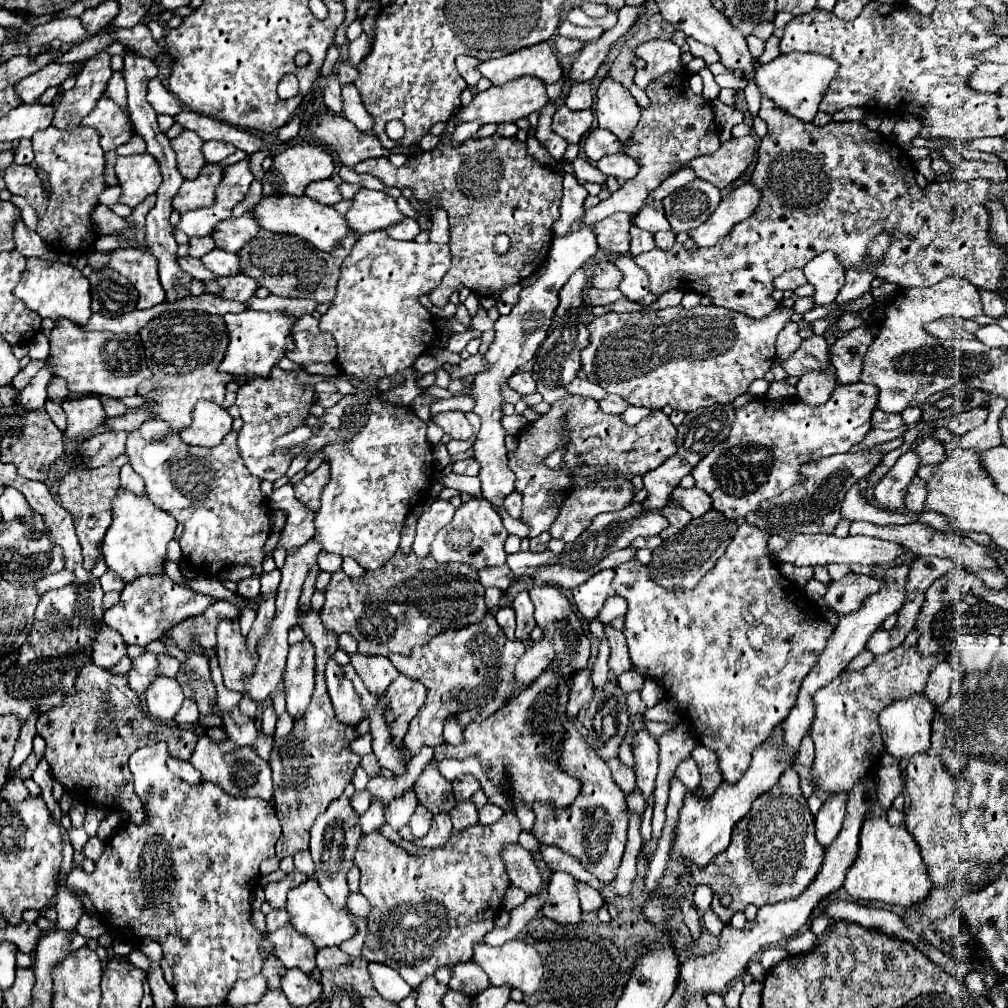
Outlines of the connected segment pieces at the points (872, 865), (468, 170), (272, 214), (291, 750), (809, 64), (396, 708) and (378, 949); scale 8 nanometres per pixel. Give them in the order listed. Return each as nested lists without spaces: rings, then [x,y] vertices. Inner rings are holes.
[[[865,819],[859,837],[859,855],[851,869],[847,871],[847,879],[843,883],[847,893],[859,901],[881,901],[889,905],[911,907],[917,901],[923,901],[933,883],[927,873],[927,865],[919,853],[919,845],[913,835],[903,827],[893,827],[887,819]]]
[[[495,133],[483,139],[471,137],[455,145],[445,135],[433,151],[411,157],[409,165],[395,167],[387,157],[377,157],[361,161],[353,169],[357,173],[371,173],[385,185],[413,189],[415,197],[429,201],[431,209],[435,201],[431,197],[441,197],[441,205],[449,213],[453,259],[441,285],[429,293],[435,307],[443,307],[449,301],[459,281],[481,297],[497,297],[533,275],[547,259],[553,239],[551,227],[559,219],[563,175],[553,167],[539,165],[527,153],[525,143],[515,137],[505,139]],[[497,233],[511,237],[511,249],[505,255],[493,251]]]
[[[281,195],[281,197],[263,197],[261,203],[253,209],[259,225],[263,229],[269,229],[273,233],[287,233],[287,235],[297,235],[309,243],[313,243],[321,251],[333,251],[339,239],[347,237],[351,233],[349,223],[341,213],[337,213],[329,205],[319,205],[307,195],[295,197],[295,195]]]
[[[309,611],[307,617],[303,619],[303,631],[307,635],[307,639],[313,643],[315,647],[315,691],[313,691],[313,699],[305,711],[305,715],[301,719],[295,721],[295,727],[291,731],[291,735],[287,739],[275,739],[273,743],[273,753],[271,753],[271,769],[273,769],[273,785],[275,785],[275,809],[277,809],[277,817],[281,821],[283,827],[283,835],[277,841],[277,859],[295,855],[297,851],[305,851],[307,843],[309,843],[309,829],[315,823],[315,819],[327,809],[327,805],[343,795],[343,789],[347,783],[351,783],[353,779],[353,771],[359,765],[359,755],[351,753],[347,749],[349,739],[353,739],[353,729],[347,727],[345,723],[339,723],[339,719],[335,719],[333,713],[333,705],[325,687],[325,665],[331,657],[331,653],[337,651],[337,635],[333,631],[327,631],[319,619],[319,613]]]
[[[787,53],[779,55],[771,63],[761,65],[755,71],[755,83],[761,93],[761,97],[771,99],[781,111],[797,117],[803,123],[811,123],[817,115],[821,97],[829,85],[829,81],[837,73],[837,63],[825,55],[815,53]]]
[[[397,675],[397,679],[387,689],[387,699],[391,701],[389,709],[397,717],[397,721],[391,725],[391,735],[395,739],[395,745],[403,741],[409,721],[423,707],[425,697],[427,689],[423,687],[423,683],[417,683],[417,679],[407,679],[407,675]]]
[[[509,811],[491,827],[477,823],[463,831],[453,831],[445,847],[423,851],[421,857],[409,855],[379,831],[363,835],[355,853],[355,865],[361,869],[361,893],[371,903],[363,959],[395,969],[411,987],[419,987],[443,965],[471,961],[473,945],[483,943],[485,933],[493,929],[495,911],[501,907],[503,893],[511,885],[501,851],[505,845],[517,843],[519,833],[519,819],[515,811]]]

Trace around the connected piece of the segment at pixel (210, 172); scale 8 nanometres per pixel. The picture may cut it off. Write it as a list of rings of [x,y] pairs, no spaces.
[[[207,163],[201,171],[201,175],[193,181],[185,181],[179,189],[179,193],[173,199],[173,207],[181,213],[189,209],[199,209],[199,207],[209,207],[215,203],[215,189],[219,187],[223,179],[223,167],[217,163]]]

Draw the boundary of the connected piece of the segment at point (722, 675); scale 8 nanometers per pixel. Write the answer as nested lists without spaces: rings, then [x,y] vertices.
[[[743,523],[717,565],[691,591],[683,591],[681,587],[669,591],[661,587],[651,579],[649,567],[639,561],[619,565],[613,579],[615,593],[629,603],[623,633],[627,637],[633,667],[647,671],[647,675],[677,703],[681,717],[695,727],[699,741],[717,751],[719,769],[729,783],[741,779],[751,763],[753,749],[765,743],[775,725],[789,715],[801,681],[811,667],[815,667],[833,633],[833,625],[825,621],[821,611],[815,611],[801,601],[807,600],[804,593],[794,589],[789,592],[789,579],[785,579],[779,567],[767,559],[770,537],[767,531]]]

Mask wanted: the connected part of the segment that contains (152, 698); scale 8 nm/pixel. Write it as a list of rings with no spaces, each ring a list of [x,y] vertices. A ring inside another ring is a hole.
[[[157,677],[145,691],[147,711],[159,721],[173,721],[179,707],[183,705],[183,691],[175,679]]]

